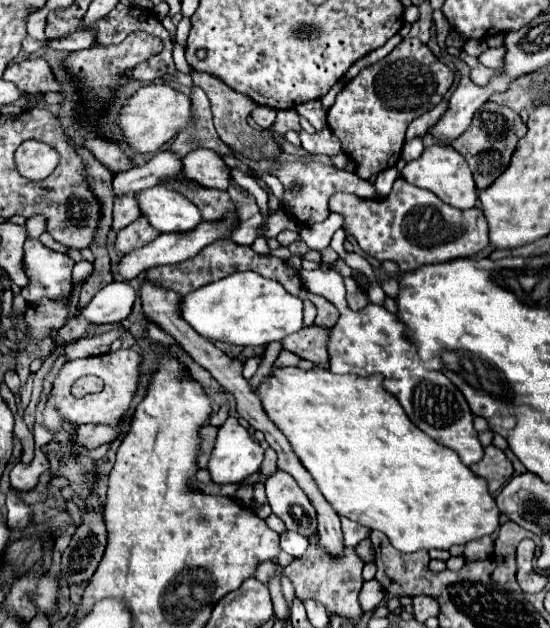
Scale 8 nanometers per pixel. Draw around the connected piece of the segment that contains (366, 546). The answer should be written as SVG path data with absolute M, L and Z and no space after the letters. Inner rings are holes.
M366 538L362 540L358 546L356 546L356 554L364 560L364 562L370 562L374 560L374 548L372 548L372 542Z

